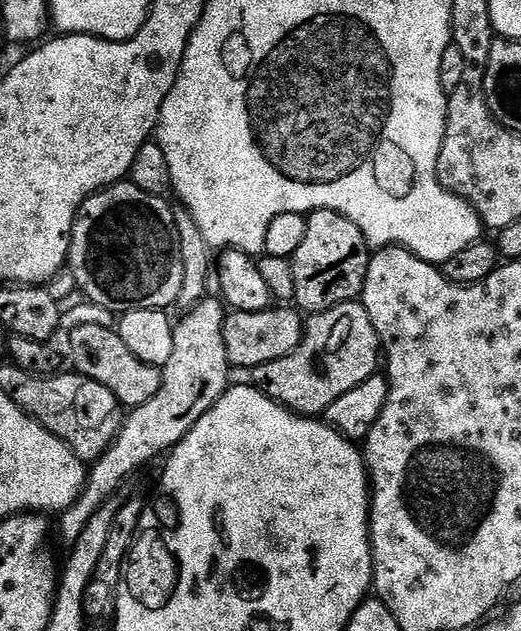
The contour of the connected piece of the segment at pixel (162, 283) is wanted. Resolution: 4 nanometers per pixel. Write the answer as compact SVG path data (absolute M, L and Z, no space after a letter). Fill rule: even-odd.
M124 179L119 182L117 185L110 185L107 189L102 189L99 193L94 193L92 197L89 199L85 199L85 203L80 207L79 213L75 216L75 222L73 223L73 227L71 228L71 251L69 254L69 273L71 269L71 273L75 276L74 283L77 286L79 292L81 292L86 298L86 300L92 301L95 305L100 305L101 307L105 307L106 309L111 310L112 313L116 315L122 315L128 313L129 311L137 311L138 309L162 309L164 311L170 310L170 305L173 306L178 302L179 296L181 295L181 291L183 290L183 268L181 267L181 251L179 250L179 236L177 235L177 231L175 230L175 210L164 200L162 197L154 197L153 195L145 195L145 191L141 191L141 187L137 187L136 185L131 184L130 180Z

